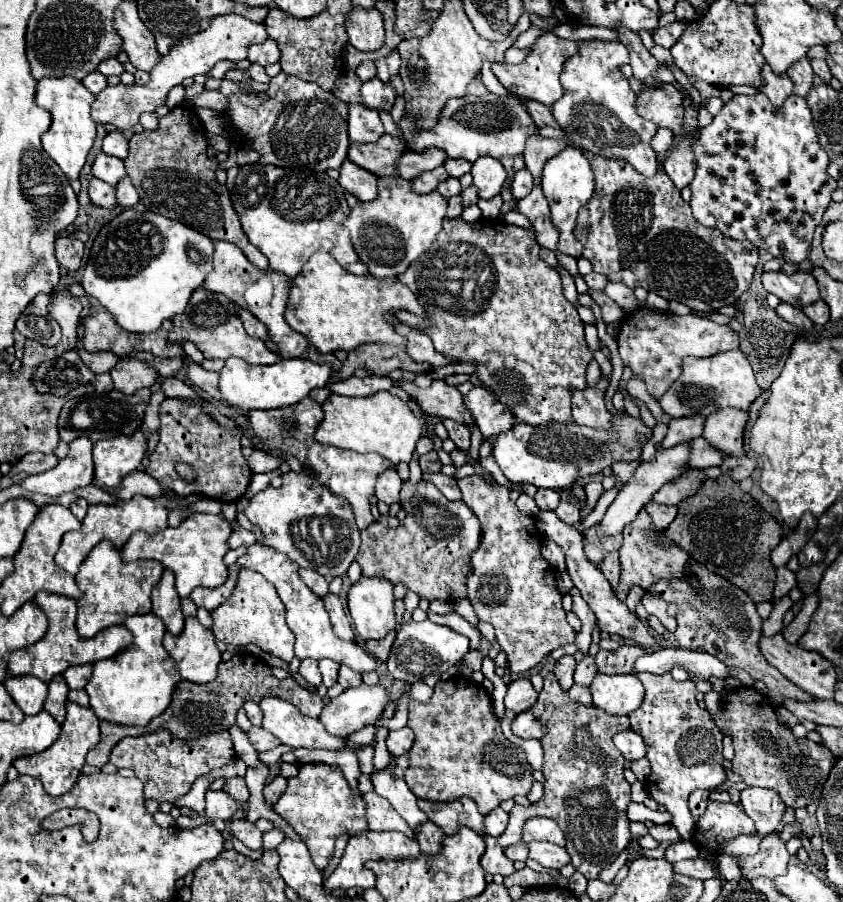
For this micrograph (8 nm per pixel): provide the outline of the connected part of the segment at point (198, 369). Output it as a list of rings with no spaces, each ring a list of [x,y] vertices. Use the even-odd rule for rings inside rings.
[[[193,361],[187,363],[185,373],[187,373],[187,377],[193,381],[195,387],[199,387],[199,389],[201,389],[203,393],[207,393],[211,399],[217,399],[217,401],[219,401],[219,393],[217,393],[219,375],[217,375],[217,373],[211,373],[211,371],[203,369],[199,363],[193,363]]]

